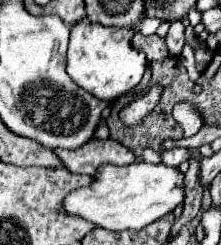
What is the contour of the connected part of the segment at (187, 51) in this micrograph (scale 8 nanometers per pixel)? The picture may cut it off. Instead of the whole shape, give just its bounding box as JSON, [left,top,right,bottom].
[181,43,201,81]

